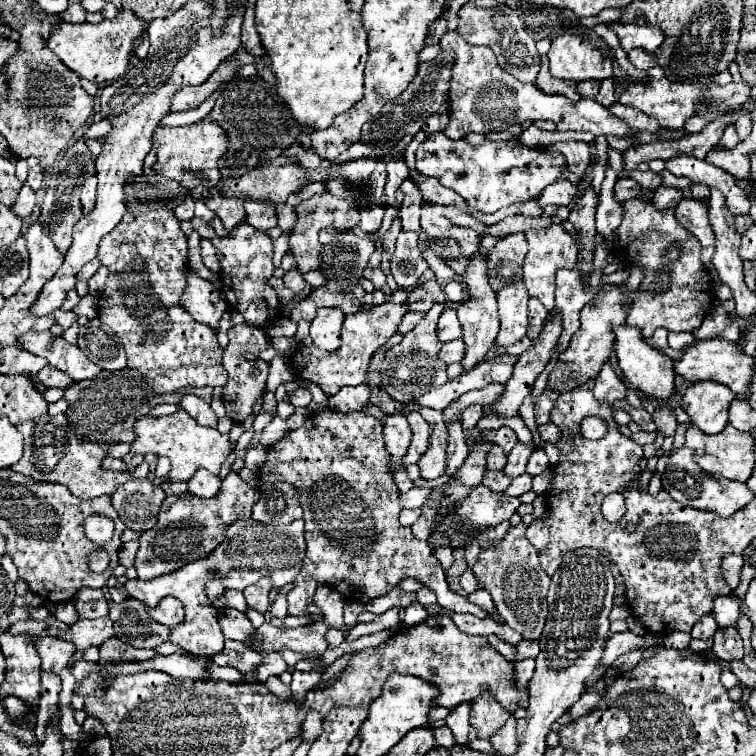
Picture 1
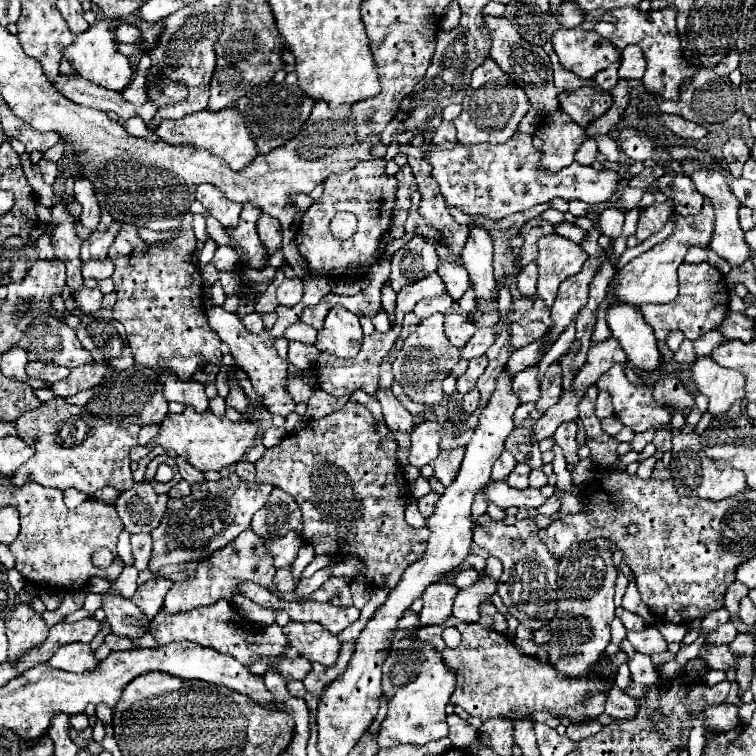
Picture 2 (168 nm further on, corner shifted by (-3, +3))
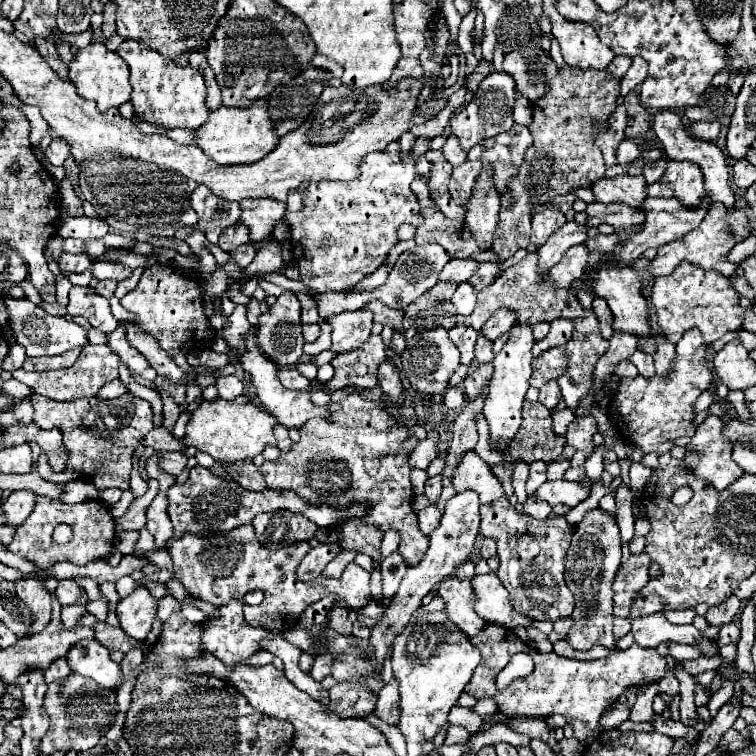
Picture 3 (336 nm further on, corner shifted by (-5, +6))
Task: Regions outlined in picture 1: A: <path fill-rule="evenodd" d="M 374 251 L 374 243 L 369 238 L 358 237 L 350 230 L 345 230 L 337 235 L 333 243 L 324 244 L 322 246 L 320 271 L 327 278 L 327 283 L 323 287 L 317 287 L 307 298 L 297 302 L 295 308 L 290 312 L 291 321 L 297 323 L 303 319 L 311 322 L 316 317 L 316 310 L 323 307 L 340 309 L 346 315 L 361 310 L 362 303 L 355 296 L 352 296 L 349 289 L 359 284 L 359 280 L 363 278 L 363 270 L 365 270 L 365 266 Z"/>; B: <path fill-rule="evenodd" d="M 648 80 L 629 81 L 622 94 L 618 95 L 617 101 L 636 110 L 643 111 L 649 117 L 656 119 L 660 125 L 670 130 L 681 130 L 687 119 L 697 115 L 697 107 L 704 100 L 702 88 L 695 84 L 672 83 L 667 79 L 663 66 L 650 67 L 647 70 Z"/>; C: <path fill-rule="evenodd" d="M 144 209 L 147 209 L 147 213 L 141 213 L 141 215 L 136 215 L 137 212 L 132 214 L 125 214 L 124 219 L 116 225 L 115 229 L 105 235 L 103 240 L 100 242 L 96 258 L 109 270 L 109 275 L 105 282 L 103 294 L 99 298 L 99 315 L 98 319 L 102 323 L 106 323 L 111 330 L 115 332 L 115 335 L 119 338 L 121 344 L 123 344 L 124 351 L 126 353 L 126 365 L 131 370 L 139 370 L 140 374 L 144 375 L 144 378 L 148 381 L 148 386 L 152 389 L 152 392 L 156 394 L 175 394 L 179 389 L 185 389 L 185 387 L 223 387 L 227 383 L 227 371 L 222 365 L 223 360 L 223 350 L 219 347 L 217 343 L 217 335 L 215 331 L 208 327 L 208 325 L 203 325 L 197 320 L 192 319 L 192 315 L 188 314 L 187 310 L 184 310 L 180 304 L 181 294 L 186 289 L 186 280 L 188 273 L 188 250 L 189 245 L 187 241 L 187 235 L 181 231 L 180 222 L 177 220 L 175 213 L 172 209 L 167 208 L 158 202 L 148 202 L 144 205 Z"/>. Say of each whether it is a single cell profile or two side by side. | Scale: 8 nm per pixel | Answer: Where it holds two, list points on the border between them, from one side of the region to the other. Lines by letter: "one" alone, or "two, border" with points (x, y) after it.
A: one
B: one
C: one

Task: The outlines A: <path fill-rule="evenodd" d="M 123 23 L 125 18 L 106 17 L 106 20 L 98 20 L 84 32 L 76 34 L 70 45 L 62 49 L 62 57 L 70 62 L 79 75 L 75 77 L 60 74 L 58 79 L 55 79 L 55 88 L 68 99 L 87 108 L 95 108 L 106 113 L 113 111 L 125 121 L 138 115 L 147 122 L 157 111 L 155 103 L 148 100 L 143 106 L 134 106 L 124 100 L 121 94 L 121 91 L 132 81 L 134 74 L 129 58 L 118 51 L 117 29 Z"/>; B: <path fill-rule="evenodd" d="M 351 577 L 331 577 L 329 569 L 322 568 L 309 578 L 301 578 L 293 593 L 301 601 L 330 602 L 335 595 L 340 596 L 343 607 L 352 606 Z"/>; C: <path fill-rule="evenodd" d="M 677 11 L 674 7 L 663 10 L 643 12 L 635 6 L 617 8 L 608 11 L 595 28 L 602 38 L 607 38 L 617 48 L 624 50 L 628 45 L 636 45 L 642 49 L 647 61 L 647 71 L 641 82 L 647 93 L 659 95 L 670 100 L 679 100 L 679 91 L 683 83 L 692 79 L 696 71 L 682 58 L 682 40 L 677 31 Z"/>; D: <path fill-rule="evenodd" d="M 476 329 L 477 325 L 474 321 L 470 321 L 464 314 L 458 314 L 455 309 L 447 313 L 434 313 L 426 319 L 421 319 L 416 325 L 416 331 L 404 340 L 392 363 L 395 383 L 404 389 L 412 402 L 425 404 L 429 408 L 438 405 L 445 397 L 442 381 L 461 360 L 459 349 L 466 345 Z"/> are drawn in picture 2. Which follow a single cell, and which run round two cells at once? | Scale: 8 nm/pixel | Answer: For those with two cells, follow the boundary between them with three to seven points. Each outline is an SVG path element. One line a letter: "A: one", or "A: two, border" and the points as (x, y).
A: two, border (79, 74), (90, 82), (108, 89), (120, 91)
B: two, border (331, 577), (308, 596), (300, 599)
C: one
D: two, border (445, 313), (442, 322), (444, 333), (458, 349)

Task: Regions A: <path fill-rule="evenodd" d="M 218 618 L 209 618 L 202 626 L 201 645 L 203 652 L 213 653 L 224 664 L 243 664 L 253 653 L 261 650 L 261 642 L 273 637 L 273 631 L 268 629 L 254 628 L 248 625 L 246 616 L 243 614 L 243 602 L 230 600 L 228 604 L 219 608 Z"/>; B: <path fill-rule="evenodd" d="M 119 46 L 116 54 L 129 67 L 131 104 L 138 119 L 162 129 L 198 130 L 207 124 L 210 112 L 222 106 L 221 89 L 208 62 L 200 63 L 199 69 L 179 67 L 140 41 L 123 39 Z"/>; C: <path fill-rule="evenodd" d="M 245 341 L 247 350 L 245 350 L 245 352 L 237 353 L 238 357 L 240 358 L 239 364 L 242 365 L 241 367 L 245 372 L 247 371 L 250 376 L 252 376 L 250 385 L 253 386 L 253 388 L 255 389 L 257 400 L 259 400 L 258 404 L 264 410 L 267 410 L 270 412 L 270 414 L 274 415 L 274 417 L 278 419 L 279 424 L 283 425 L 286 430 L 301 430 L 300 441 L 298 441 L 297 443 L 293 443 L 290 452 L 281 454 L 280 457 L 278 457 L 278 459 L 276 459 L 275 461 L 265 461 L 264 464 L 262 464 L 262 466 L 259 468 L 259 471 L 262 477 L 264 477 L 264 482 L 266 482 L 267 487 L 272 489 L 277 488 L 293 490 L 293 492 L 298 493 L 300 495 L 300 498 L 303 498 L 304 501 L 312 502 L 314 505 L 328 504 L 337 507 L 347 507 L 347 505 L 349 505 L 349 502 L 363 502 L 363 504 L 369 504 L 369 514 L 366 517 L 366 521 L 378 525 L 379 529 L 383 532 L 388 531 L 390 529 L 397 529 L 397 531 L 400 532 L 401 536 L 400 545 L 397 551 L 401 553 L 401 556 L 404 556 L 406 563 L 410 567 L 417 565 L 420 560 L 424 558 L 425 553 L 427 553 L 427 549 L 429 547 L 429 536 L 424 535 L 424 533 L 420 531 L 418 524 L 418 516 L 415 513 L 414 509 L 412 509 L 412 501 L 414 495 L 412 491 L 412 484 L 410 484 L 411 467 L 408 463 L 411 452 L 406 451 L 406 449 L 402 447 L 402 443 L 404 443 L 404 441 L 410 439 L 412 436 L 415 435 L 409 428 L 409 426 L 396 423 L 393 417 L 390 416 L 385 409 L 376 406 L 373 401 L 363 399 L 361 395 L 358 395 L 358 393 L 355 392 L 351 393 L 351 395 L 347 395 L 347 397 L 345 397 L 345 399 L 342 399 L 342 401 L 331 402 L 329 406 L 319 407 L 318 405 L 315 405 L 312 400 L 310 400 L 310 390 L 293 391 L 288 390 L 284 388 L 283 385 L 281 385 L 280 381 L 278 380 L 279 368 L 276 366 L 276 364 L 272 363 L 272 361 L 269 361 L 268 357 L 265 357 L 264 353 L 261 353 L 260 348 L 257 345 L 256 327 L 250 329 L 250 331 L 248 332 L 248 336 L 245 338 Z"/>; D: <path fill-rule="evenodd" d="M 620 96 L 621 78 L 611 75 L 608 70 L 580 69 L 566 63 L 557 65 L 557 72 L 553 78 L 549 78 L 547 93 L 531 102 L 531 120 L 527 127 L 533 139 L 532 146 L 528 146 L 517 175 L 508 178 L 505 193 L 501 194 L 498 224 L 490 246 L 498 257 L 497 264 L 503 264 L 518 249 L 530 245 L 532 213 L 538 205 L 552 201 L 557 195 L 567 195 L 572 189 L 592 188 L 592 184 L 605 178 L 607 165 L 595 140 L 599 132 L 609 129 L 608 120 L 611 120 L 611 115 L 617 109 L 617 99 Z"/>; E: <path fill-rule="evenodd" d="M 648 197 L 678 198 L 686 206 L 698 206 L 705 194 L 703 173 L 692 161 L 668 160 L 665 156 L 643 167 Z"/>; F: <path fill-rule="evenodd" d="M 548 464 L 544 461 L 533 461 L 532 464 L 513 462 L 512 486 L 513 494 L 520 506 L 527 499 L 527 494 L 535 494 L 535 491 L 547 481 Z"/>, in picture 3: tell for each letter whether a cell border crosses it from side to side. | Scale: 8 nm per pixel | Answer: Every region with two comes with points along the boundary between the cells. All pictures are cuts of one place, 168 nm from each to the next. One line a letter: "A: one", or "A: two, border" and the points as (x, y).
A: one
B: two, border (199, 69), (206, 87), (206, 105), (210, 111)
C: two, border (329, 406), (329, 420), (313, 417), (306, 422), (302, 430)
D: one
E: two, border (669, 160), (659, 179), (647, 184)
F: two, border (529, 464), (529, 475), (524, 486), (527, 493)

